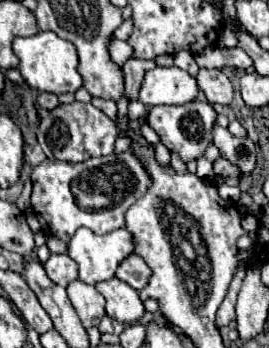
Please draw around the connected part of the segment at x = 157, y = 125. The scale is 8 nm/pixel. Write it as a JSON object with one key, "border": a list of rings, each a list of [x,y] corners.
{"border":[[[187,102],[183,106],[151,106],[149,126],[159,134],[161,142],[177,152],[183,162],[189,162],[193,158],[201,158],[205,148],[211,144],[211,126],[215,124],[215,110],[207,102]]]}

